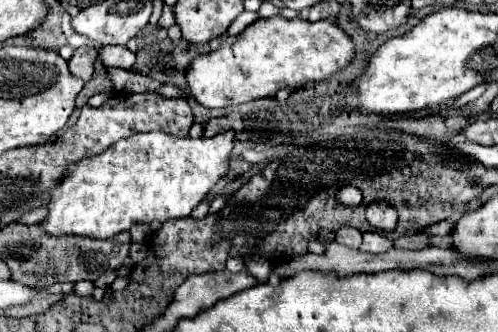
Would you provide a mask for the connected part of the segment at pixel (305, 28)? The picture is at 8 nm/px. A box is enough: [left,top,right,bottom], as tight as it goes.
[186,18,354,108]

